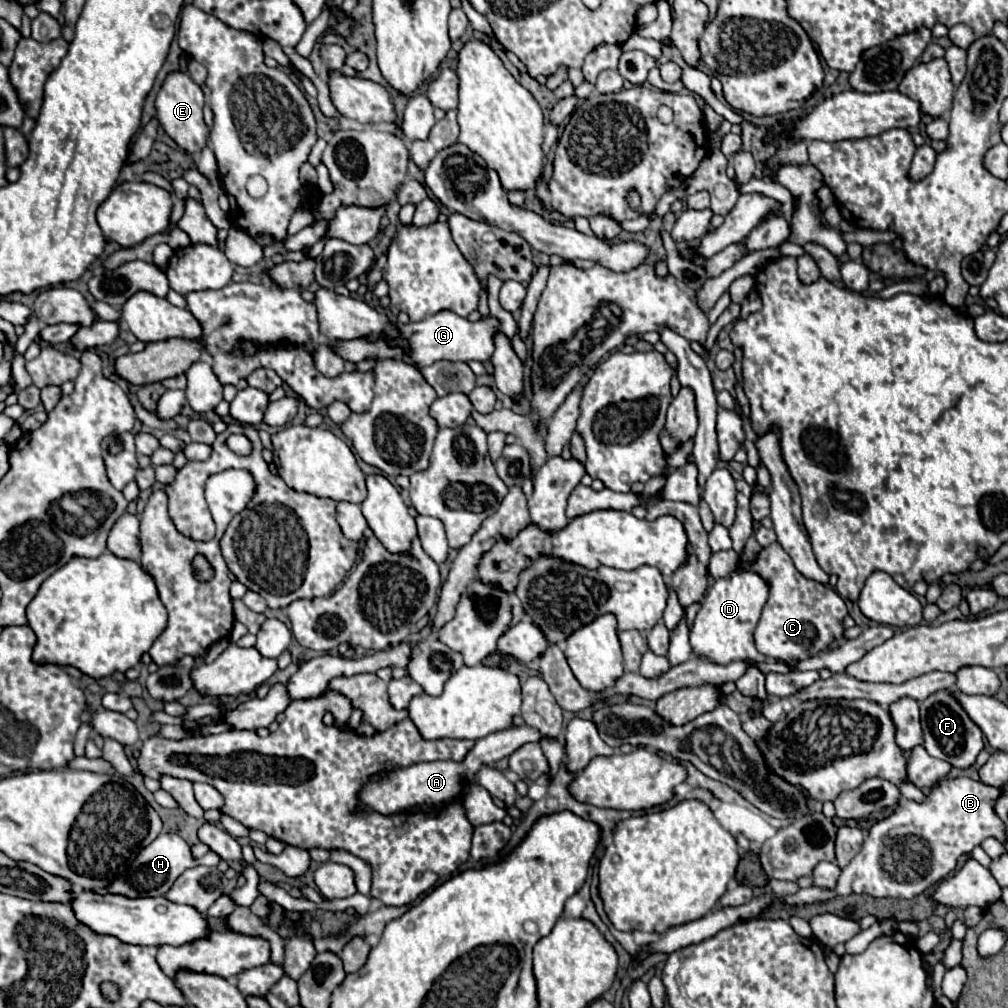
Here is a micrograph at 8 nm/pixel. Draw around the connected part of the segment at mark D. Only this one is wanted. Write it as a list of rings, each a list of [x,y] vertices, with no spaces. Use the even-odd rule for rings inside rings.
[[[737,568],[727,578],[719,578],[701,602],[701,610],[693,620],[693,628],[689,632],[693,652],[713,664],[729,664],[733,660],[766,662],[767,657],[755,650],[753,630],[759,622],[761,608],[767,602],[767,594],[767,582],[749,570]]]

